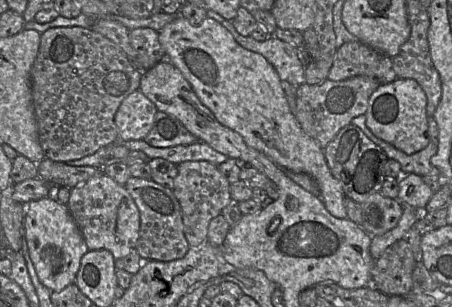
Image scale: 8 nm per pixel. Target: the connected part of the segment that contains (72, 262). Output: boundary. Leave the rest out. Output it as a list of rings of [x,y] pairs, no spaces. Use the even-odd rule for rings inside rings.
[[[51,195],[27,203],[24,219],[24,241],[28,247],[29,256],[37,276],[43,285],[51,291],[61,291],[68,285],[75,283],[81,258],[89,249],[66,204],[58,202]]]

